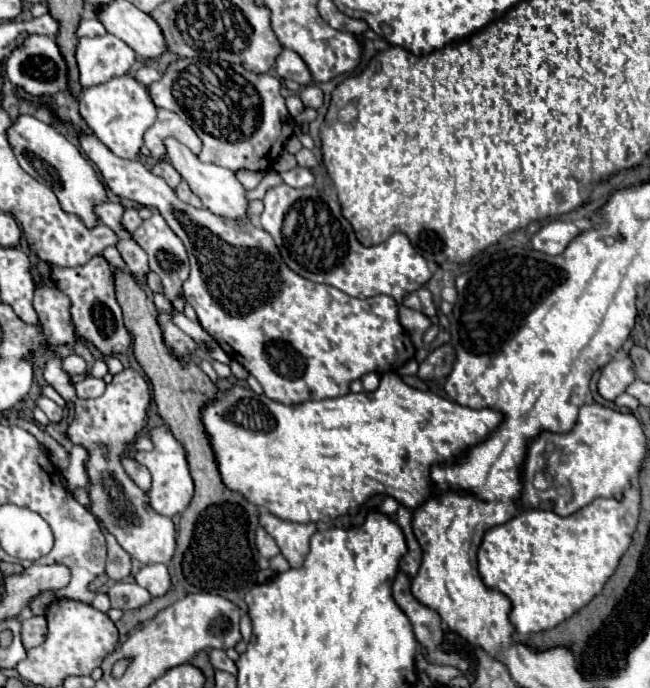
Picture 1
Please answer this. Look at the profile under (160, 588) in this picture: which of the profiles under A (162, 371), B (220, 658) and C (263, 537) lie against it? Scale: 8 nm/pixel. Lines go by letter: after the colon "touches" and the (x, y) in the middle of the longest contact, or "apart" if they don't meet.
A: touches (169, 586)
B: apart
C: apart

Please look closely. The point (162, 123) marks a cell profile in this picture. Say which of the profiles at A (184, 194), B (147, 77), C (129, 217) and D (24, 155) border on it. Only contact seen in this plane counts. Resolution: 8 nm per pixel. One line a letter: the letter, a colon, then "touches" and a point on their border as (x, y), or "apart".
A: apart
B: apart
C: apart
D: apart

